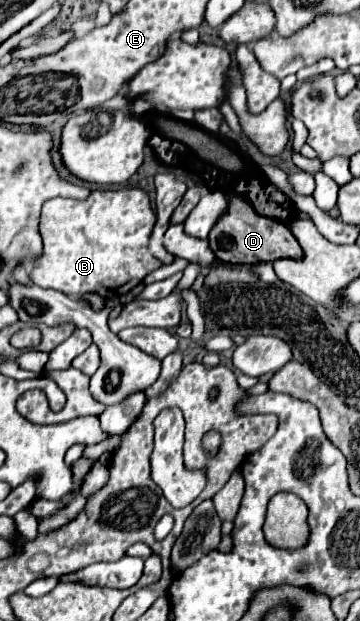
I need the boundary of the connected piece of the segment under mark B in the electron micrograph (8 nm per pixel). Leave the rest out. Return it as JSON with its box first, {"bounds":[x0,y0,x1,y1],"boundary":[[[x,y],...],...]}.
{"bounds":[30,187,162,299],"boundary":[[[126,187],[118,191],[92,191],[88,199],[50,199],[42,205],[40,215],[40,235],[42,235],[42,253],[32,265],[30,279],[38,287],[56,289],[72,297],[82,297],[84,293],[98,293],[104,299],[118,299],[126,295],[136,285],[144,281],[148,273],[162,267],[162,263],[150,255],[148,239],[152,235],[156,223],[156,215],[150,207],[148,193],[140,187]]]}

